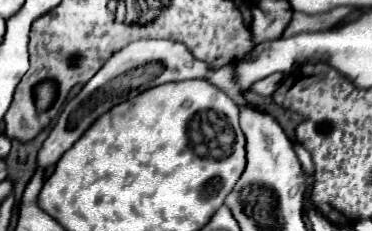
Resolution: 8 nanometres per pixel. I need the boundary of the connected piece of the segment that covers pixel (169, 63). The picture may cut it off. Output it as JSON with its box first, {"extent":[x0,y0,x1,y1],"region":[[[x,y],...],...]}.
{"extent":[37,39,249,167],"region":[[[141,39],[133,41],[115,55],[111,55],[105,65],[95,73],[93,79],[89,79],[83,89],[65,103],[63,111],[59,113],[59,119],[55,127],[51,129],[49,137],[43,141],[39,155],[37,155],[37,165],[39,167],[49,167],[55,165],[57,159],[89,129],[89,125],[101,117],[105,111],[111,107],[133,99],[135,95],[143,93],[145,89],[163,85],[163,83],[177,83],[185,79],[201,79],[207,83],[213,83],[213,87],[219,87],[239,109],[249,105],[243,95],[241,95],[241,85],[237,81],[237,65],[227,63],[223,67],[209,67],[205,61],[195,59],[189,49],[183,43],[177,41],[165,41],[165,39]]]}

